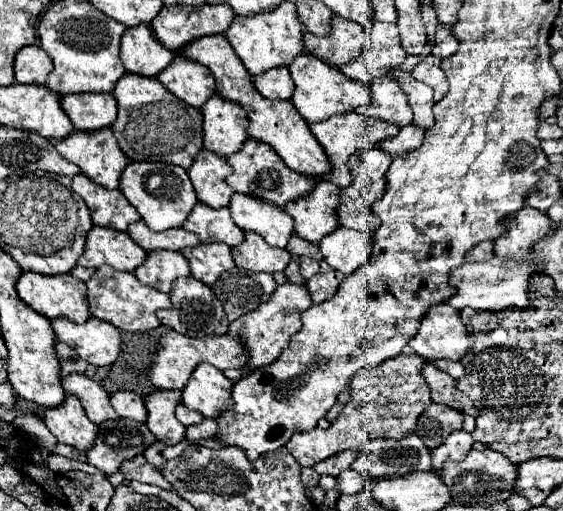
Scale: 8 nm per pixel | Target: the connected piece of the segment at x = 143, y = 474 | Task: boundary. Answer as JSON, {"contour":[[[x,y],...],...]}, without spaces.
{"contour":[[[143,455],[125,461],[125,463],[123,463],[123,475],[125,475],[127,481],[137,479],[137,481],[145,481],[145,483],[159,485],[159,487],[163,487],[163,489],[167,489],[167,491],[175,491],[173,485],[171,485],[157,469],[153,469],[153,467],[145,461]]]}

